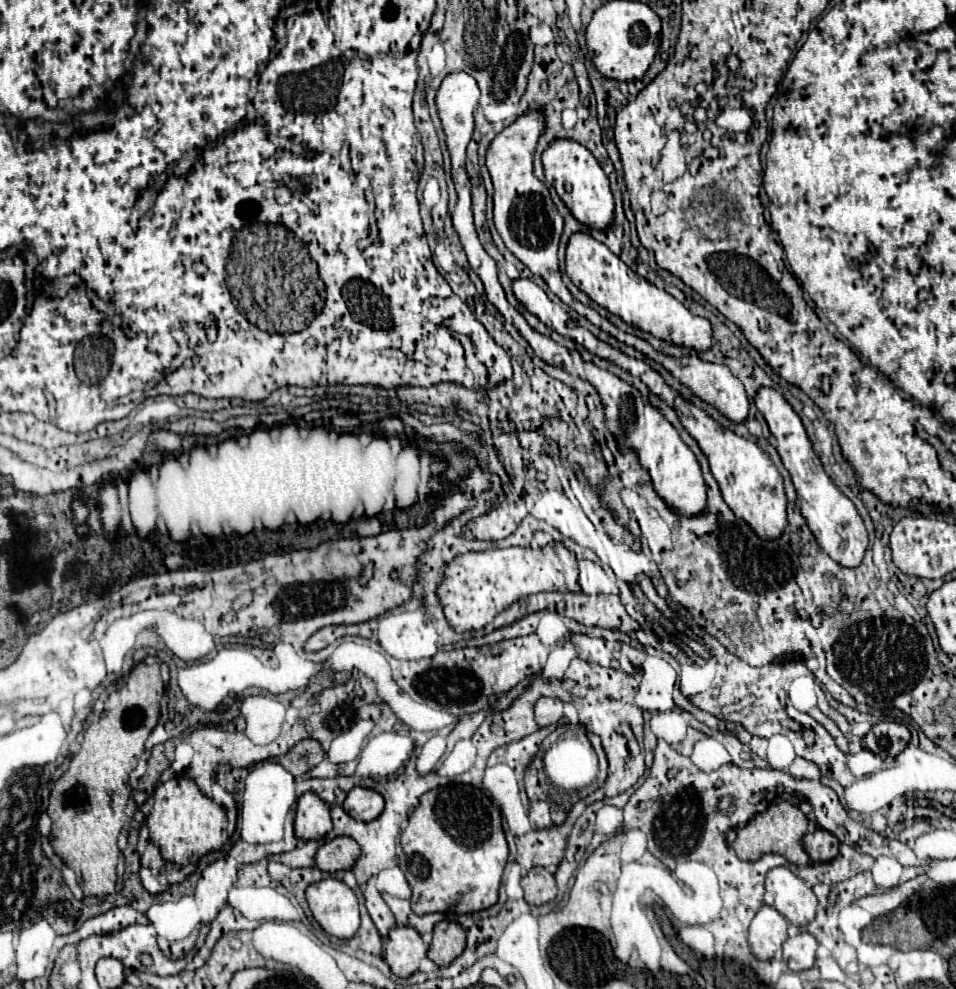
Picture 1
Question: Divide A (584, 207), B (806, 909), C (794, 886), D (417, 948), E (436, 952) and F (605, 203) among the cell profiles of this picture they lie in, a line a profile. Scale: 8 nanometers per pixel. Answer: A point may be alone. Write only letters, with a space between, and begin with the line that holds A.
A F
B C
D
E

